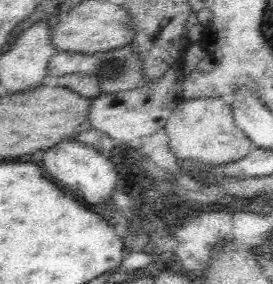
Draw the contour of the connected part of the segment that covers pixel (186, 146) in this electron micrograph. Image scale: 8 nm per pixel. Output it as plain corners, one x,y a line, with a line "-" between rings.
227,97
186,99
175,108
164,129
171,153
179,160
224,165
243,160
254,148
253,142
235,125
232,106

